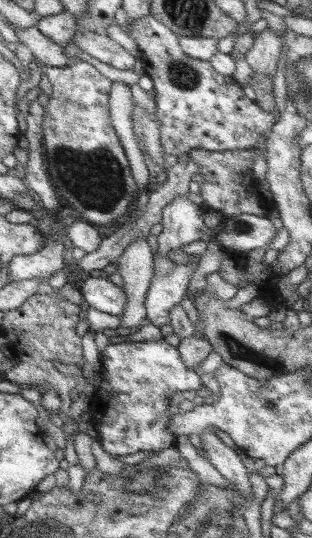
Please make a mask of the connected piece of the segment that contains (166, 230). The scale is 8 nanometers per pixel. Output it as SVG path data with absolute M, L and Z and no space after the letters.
M175 196L161 210L161 234L157 236L157 252L165 258L167 250L187 250L187 244L193 240L211 240L215 232L205 228L205 212L201 206L195 206L189 196Z

